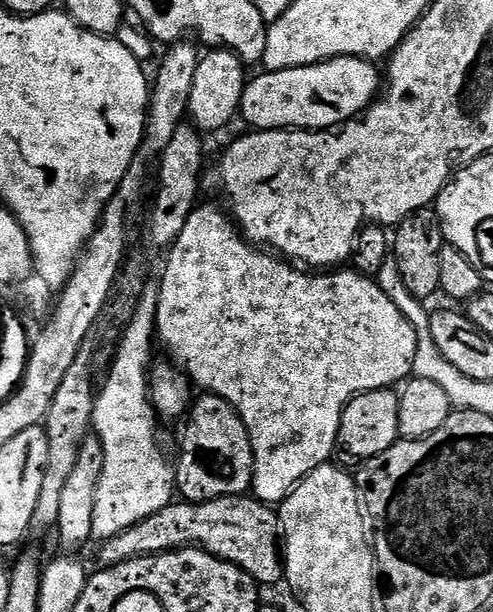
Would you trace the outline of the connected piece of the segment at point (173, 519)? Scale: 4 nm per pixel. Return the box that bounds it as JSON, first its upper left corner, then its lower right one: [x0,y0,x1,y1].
[98,496,285,587]

